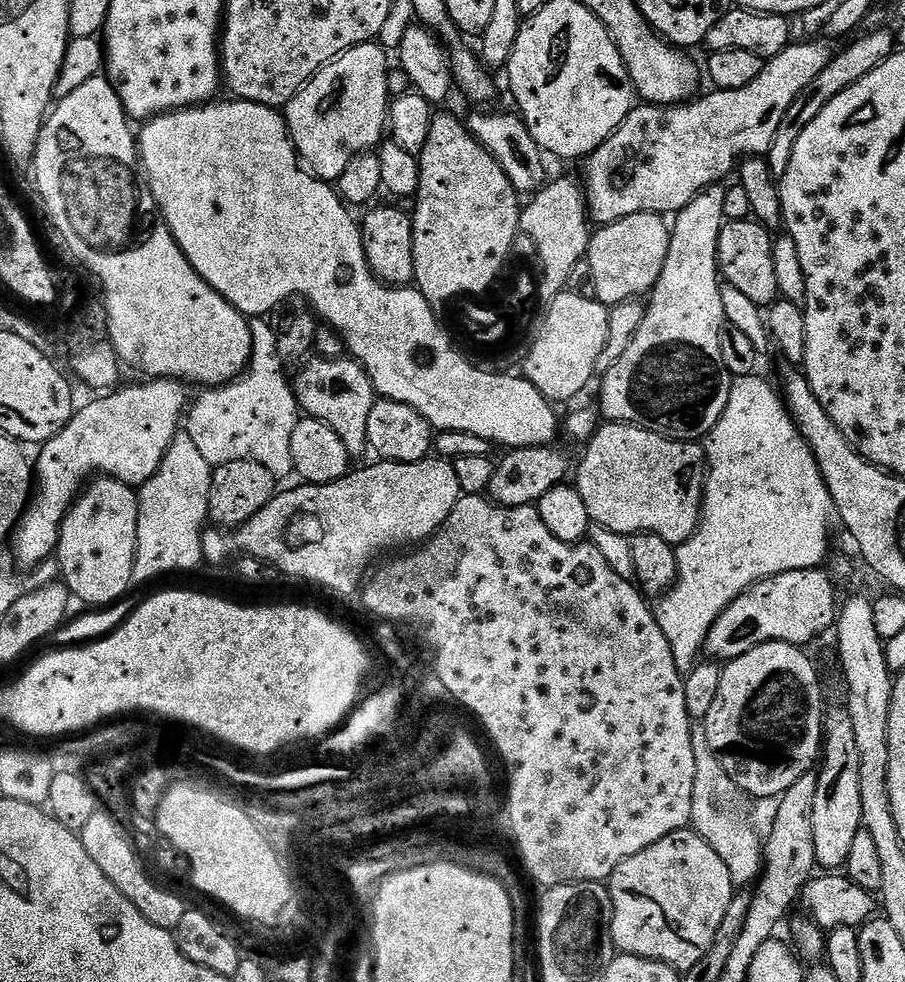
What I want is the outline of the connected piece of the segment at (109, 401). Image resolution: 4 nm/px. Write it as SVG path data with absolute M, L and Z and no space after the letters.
M152 378L144 383L148 384L132 384L129 388L121 386L107 394L97 395L100 397L90 401L85 408L77 407L68 425L39 449L40 461L37 459L34 464L34 495L10 537L10 553L22 567L35 569L55 553L64 516L76 503L76 497L81 495L85 482L103 474L126 484L141 486L158 470L171 440L181 431L190 395L189 389L179 380Z

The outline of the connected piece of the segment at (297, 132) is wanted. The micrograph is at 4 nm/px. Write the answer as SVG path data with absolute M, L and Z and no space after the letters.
M379 43L359 44L356 48L351 48L348 52L343 52L339 58L333 60L331 64L326 65L317 76L313 76L302 90L298 90L298 94L294 94L294 98L282 109L282 115L285 122L288 123L288 133L296 147L296 155L310 169L312 175L317 176L319 180L329 182L339 181L342 170L346 170L346 166L350 166L350 162L361 152L373 151L385 139L386 129L389 127L389 109L390 95L388 96L388 56L389 53L381 48Z

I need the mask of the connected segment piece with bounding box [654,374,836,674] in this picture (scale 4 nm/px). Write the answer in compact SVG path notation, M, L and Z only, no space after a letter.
M760 374L750 376L738 376L732 381L730 390L730 402L726 402L726 410L722 418L710 430L707 436L703 437L702 447L706 457L706 479L704 482L704 502L700 506L700 525L694 530L694 534L685 544L679 545L679 575L672 585L670 591L659 597L655 605L656 621L662 626L662 634L666 634L666 642L670 642L670 650L674 654L674 662L680 667L681 673L687 674L694 665L701 659L706 648L706 641L714 622L718 622L718 614L734 602L734 598L741 596L743 592L754 587L760 580L765 580L778 574L786 574L790 570L806 570L807 568L821 567L829 559L828 539L832 536L832 520L836 507L830 498L830 490L818 470L818 462L810 450L810 446L802 438L802 434L796 428L796 422L788 412L788 405L784 403L781 393L776 392L760 377Z

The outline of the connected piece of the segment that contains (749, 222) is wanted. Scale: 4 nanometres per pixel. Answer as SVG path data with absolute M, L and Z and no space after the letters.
M755 218L727 221L718 238L716 261L720 263L723 283L734 286L734 290L742 290L742 294L762 310L775 304L780 296L778 277L774 274L773 239L773 233Z

